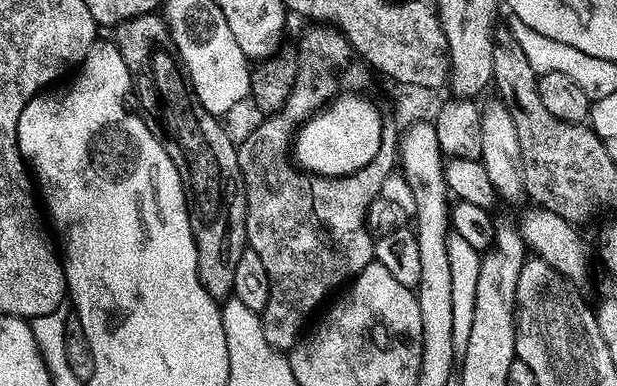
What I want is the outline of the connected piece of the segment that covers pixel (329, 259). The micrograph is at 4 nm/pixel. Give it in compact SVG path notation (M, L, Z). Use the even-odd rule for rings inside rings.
M306 60L299 61L298 75L294 81L294 88L292 92L288 92L288 100L282 107L271 116L267 122L262 122L250 135L247 136L246 142L239 141L237 143L238 148L238 163L242 169L242 179L246 185L246 241L249 249L256 252L256 256L260 256L261 263L264 264L264 272L268 276L268 288L270 289L270 295L268 296L268 302L266 306L260 311L260 317L262 319L262 331L264 332L264 340L268 340L268 344L274 350L281 350L283 352L289 352L298 345L300 341L300 335L303 333L302 325L306 322L306 317L337 288L338 285L349 283L355 278L362 269L367 266L369 262L374 261L374 244L375 239L372 237L371 231L367 229L366 214L369 211L369 206L373 202L374 198L381 195L384 188L384 180L388 180L388 176L395 173L396 163L399 161L399 139L397 137L387 137L380 144L380 148L374 152L372 160L361 163L357 168L351 169L342 178L323 178L321 174L311 174L309 172L303 172L291 158L292 139L298 129L298 127L311 117L315 112L323 109L327 105L328 100L335 97L336 91L334 89L340 86L339 79L333 78L328 73L327 66L321 62L321 60L313 60L314 62L306 62ZM302 89L314 90L311 94L306 94L302 98L302 103L298 106L299 92Z

